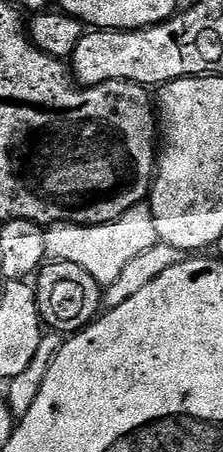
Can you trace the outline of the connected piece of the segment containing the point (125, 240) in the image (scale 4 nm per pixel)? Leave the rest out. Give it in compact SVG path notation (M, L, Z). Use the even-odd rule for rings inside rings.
M147 205L131 207L121 217L101 225L87 227L84 223L53 223L44 230L43 236L48 260L81 265L81 269L85 269L85 273L100 285L117 281L117 276L131 258L145 253L145 249L153 249L153 245L159 242L157 225L153 225L153 213Z

